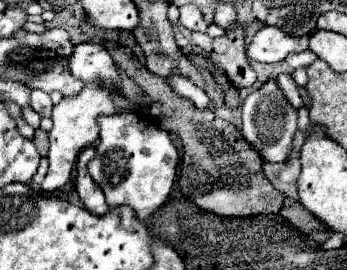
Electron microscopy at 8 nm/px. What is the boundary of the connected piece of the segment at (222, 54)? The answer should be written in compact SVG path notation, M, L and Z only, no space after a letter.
M240 26L226 30L226 34L220 38L192 32L192 42L200 46L218 68L226 72L236 88L248 88L256 82L256 72L250 68L244 54L244 30Z

